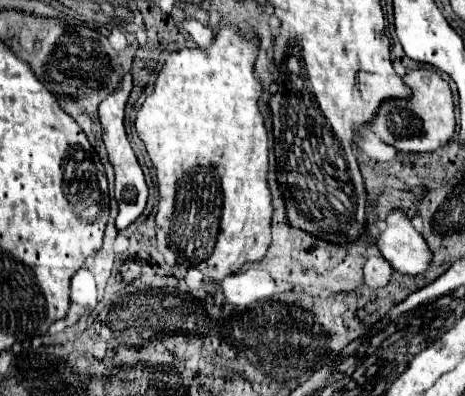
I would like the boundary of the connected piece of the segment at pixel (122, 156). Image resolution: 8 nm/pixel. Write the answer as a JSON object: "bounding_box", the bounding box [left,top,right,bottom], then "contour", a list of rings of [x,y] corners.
{"bounding_box":[99,75,147,229],"contour":[[[125,75],[121,85],[107,95],[105,101],[101,101],[99,105],[99,119],[101,119],[101,127],[103,127],[103,143],[107,147],[109,153],[109,161],[115,169],[115,199],[119,203],[119,215],[115,219],[117,229],[125,229],[129,227],[145,209],[147,203],[147,183],[143,177],[143,169],[135,157],[135,151],[127,139],[125,127],[123,127],[123,109],[127,103],[127,97],[131,93],[131,75]]]}

